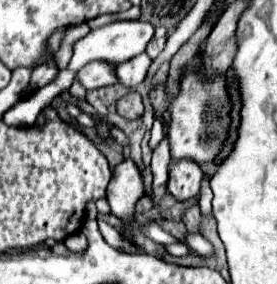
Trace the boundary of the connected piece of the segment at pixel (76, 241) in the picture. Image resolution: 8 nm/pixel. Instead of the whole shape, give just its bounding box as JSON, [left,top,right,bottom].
[65,231,87,251]

